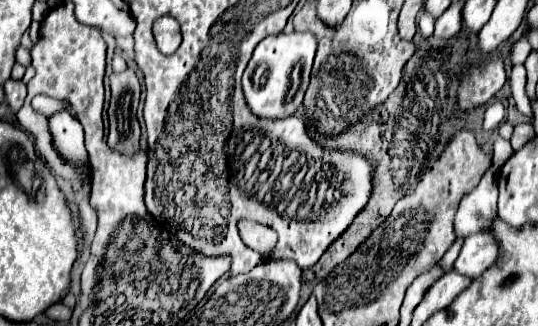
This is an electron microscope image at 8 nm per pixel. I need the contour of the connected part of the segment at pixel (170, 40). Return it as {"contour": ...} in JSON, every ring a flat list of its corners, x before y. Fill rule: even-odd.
{"contour":[[171,16,157,18,157,22,153,22,153,36,155,36,157,48,161,50,161,53,165,55,174,53,181,44,179,22],[165,30,167,30,167,34,165,34]]}

